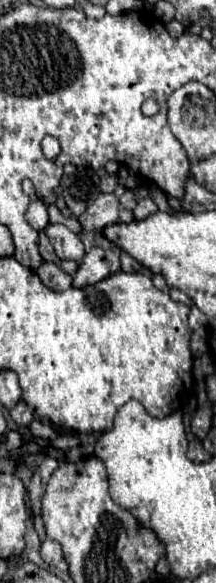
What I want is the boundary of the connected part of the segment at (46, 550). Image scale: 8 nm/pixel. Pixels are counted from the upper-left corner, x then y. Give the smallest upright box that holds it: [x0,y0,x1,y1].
[41,539,63,567]

